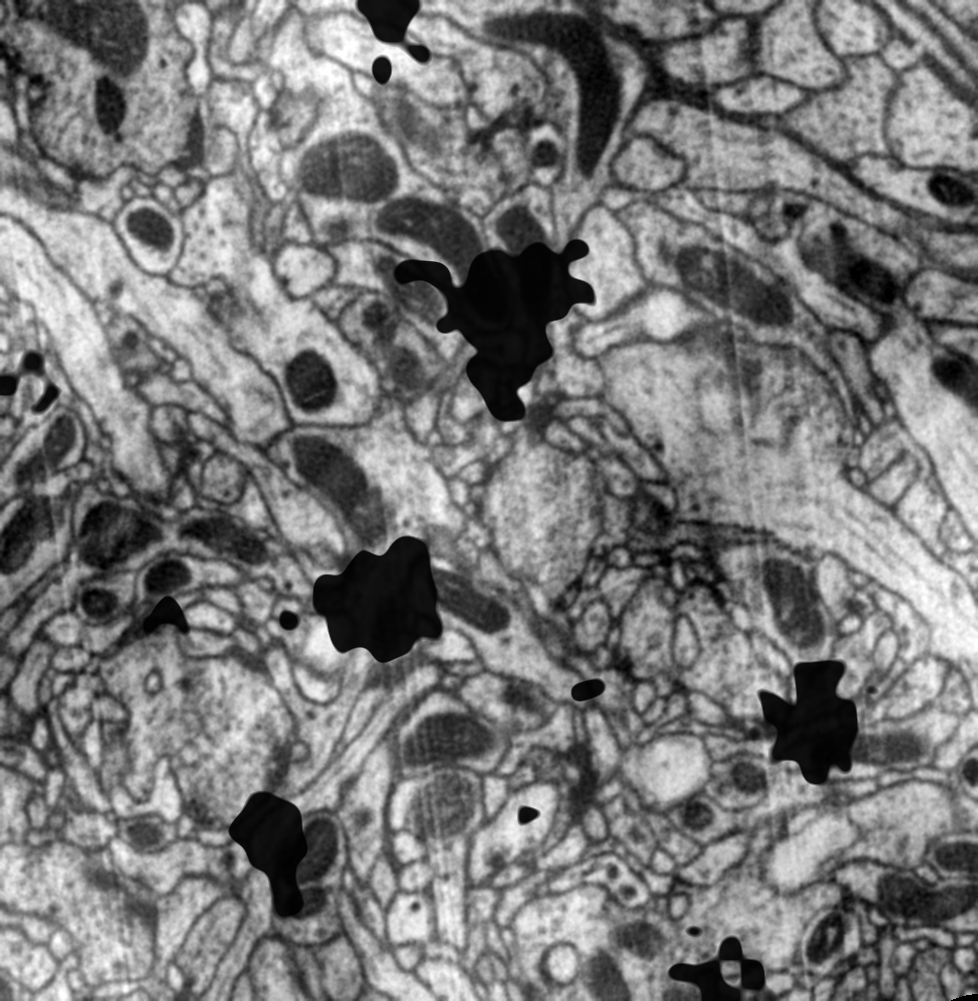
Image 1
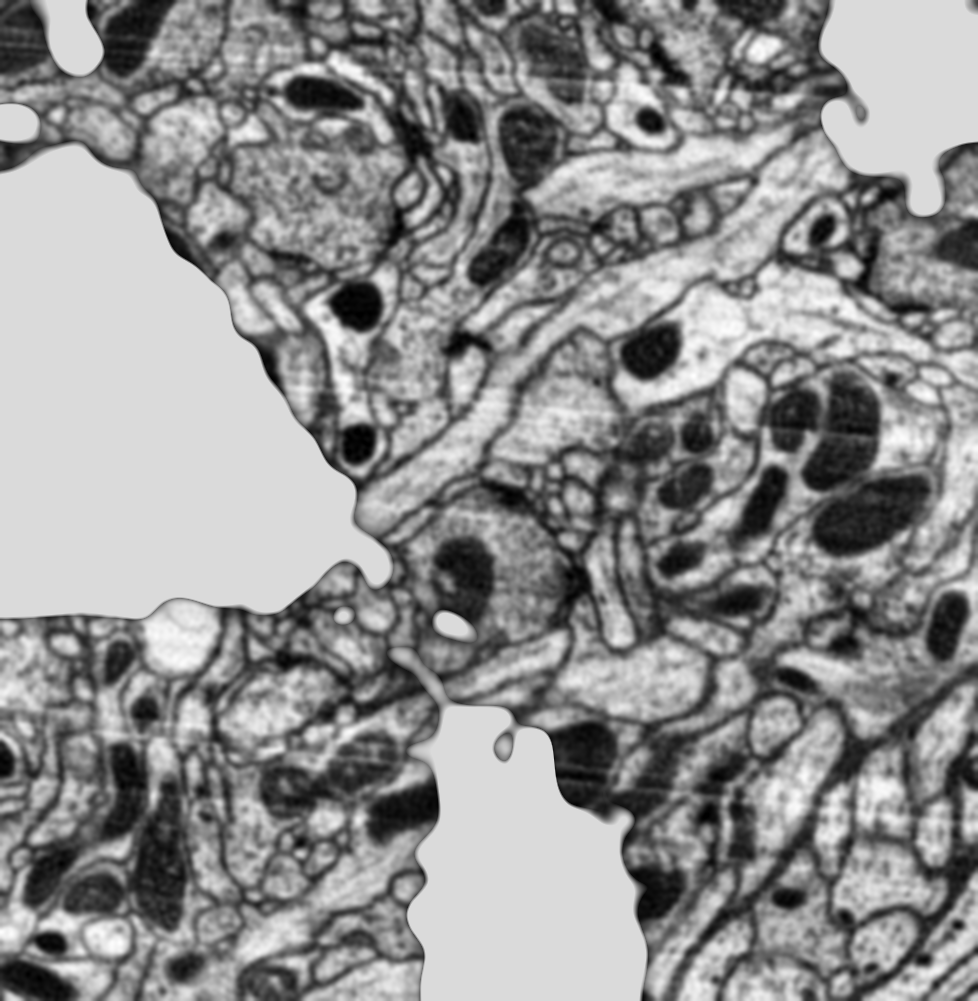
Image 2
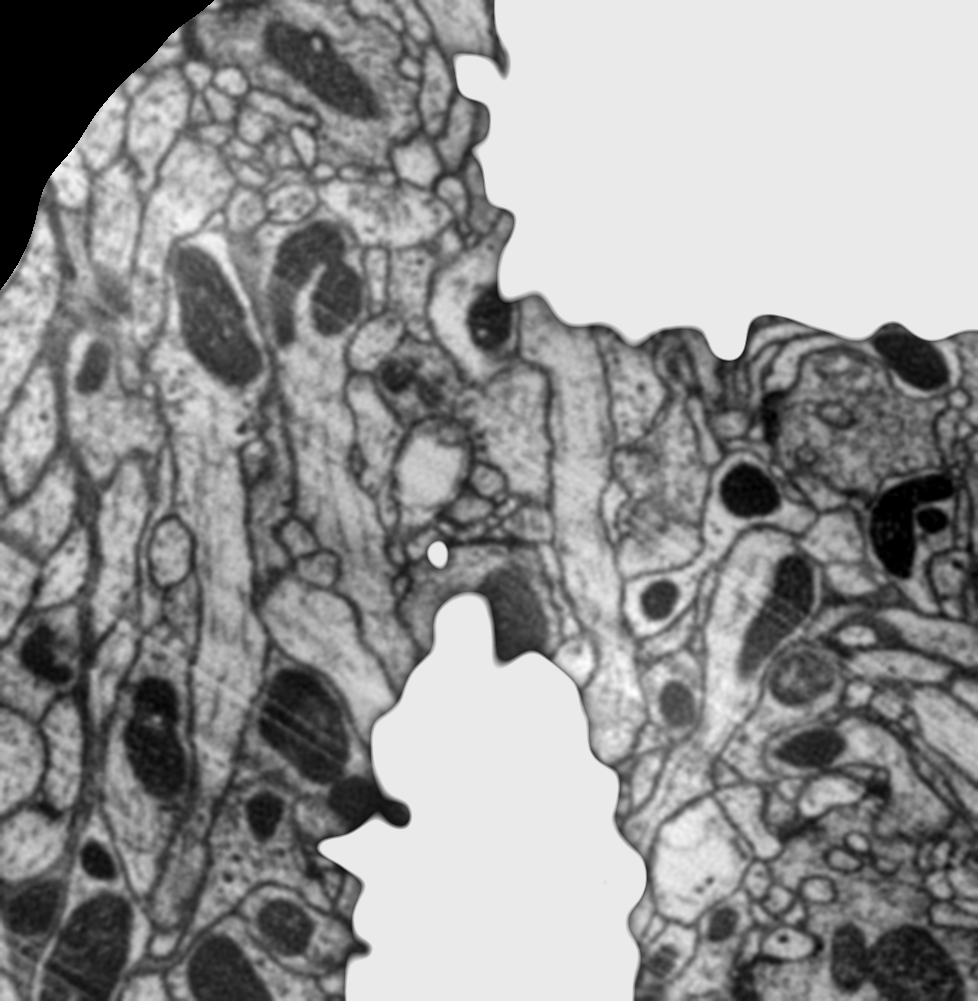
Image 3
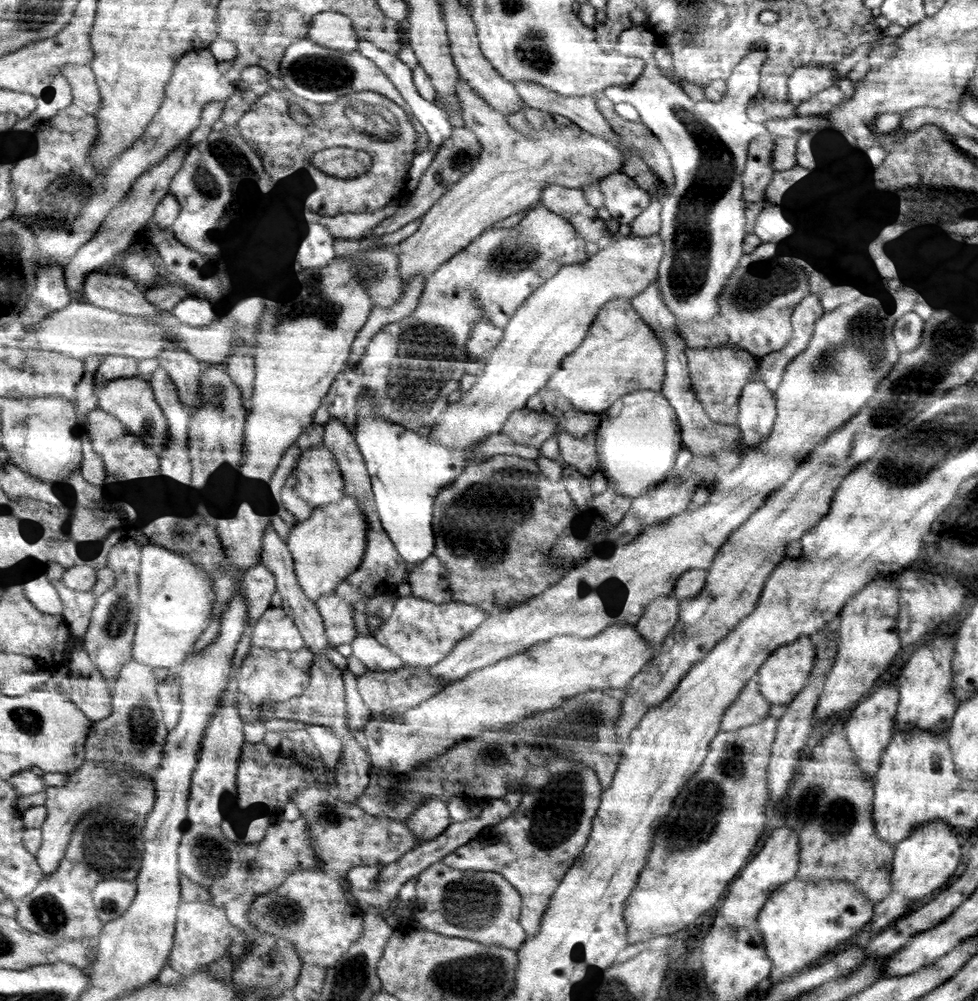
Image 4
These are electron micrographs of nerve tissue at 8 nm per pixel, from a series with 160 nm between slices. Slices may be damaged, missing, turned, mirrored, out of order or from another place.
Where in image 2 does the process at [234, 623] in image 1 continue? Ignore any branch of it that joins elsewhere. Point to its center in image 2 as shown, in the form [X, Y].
[435, 194]

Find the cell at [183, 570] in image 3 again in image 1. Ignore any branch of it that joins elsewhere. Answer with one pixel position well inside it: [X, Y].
[641, 165]

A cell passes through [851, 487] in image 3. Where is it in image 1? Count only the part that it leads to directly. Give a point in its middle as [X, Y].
[224, 727]

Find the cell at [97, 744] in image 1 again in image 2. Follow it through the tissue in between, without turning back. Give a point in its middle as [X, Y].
[340, 60]

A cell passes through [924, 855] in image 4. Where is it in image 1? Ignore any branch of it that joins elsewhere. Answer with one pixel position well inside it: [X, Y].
[854, 27]

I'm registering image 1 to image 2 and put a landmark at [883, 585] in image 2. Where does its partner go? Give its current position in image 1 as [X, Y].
[478, 95]

